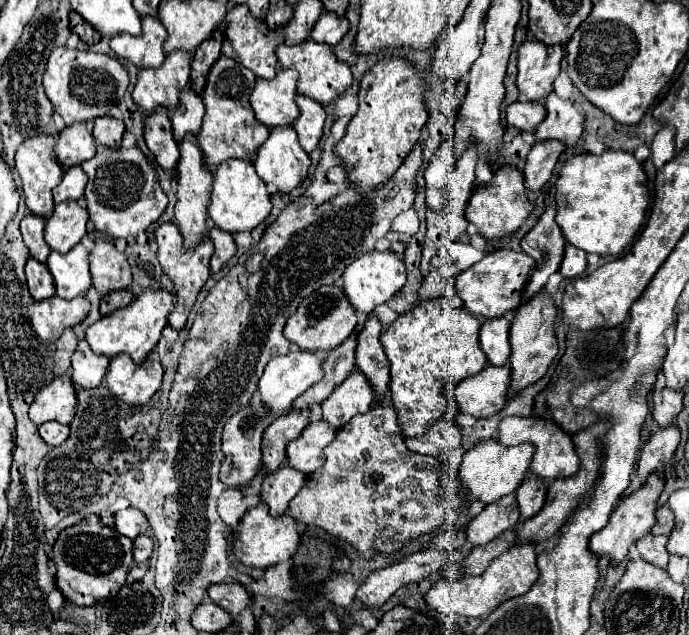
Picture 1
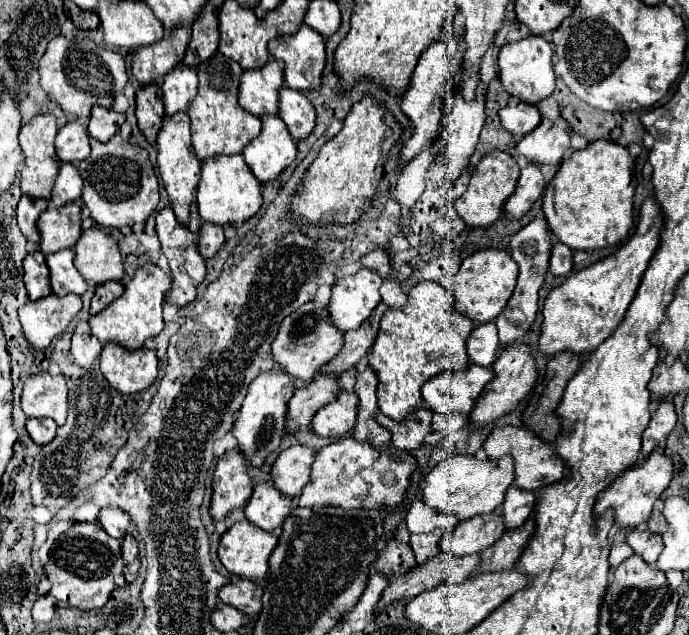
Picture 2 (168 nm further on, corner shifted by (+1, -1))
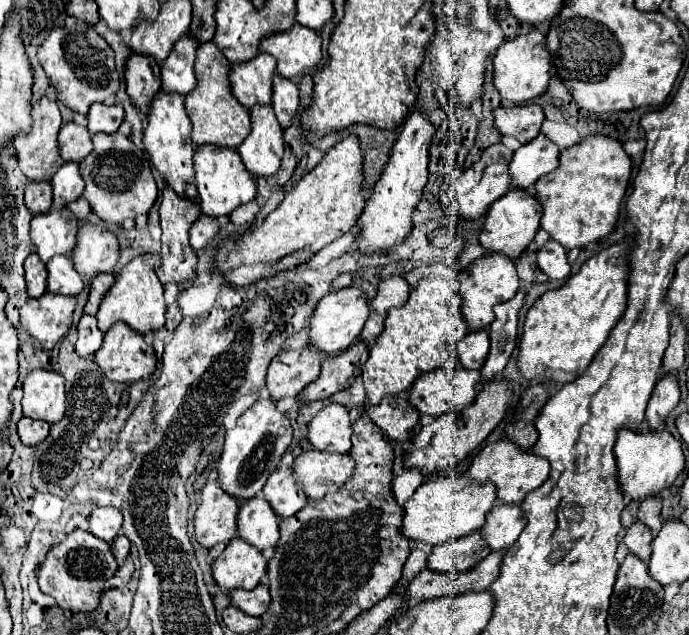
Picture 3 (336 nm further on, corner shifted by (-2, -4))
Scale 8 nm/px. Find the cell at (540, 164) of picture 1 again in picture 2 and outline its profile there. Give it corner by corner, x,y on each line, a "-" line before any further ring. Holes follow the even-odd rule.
526,165
520,171
520,179
516,183
514,193
504,203
504,215
508,215
510,219
524,217
532,209
532,205
540,199
540,195
544,193
544,185
546,185
546,181
540,173
540,167

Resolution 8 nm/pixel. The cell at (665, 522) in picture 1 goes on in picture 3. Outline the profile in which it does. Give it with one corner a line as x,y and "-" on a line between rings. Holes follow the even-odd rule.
655,496
647,502
641,502
637,516
645,526
649,526
657,534
661,530
661,516
659,514
661,514
661,498

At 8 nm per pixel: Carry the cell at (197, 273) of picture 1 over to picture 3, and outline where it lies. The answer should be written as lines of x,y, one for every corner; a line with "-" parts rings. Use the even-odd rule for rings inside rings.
165,188
159,212
161,212
161,228
163,228
161,268
157,270
159,272
159,280
163,284
193,282
197,278
197,254
189,246
189,228
201,216
201,208
199,208
197,202
193,202
189,198
179,198
171,188

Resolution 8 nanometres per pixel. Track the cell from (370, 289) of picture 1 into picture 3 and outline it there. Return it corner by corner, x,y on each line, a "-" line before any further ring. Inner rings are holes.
347,286
335,292
329,292
317,302
315,316
311,320
311,330
309,330
309,344
315,348
333,354
333,352
343,352
349,348
361,334
365,322
369,318
369,298
367,294
357,288
357,286

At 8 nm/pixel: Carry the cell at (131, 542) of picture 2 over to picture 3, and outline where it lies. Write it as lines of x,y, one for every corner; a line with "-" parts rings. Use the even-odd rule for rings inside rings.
117,536
115,538
115,542
111,544
111,548
113,548
113,554
115,554
115,560
117,560
117,564
121,566
123,562
125,562
125,558
129,556
129,552
131,552
131,542
127,540
127,536

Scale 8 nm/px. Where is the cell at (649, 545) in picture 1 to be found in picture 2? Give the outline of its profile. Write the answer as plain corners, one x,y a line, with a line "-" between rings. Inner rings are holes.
636,527
626,535
626,541
634,549
634,553
640,555
646,563
650,565
656,563
656,555
660,555
660,547
662,547
660,535
650,533
644,527

